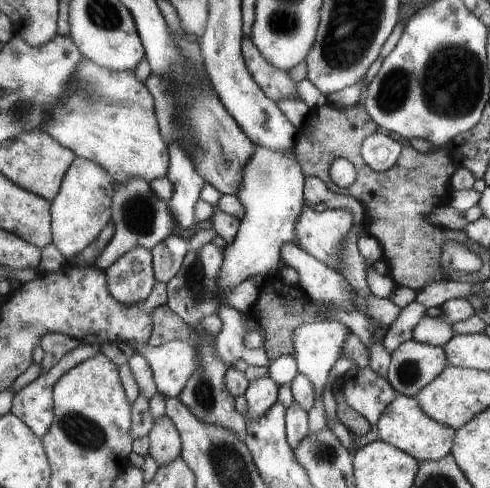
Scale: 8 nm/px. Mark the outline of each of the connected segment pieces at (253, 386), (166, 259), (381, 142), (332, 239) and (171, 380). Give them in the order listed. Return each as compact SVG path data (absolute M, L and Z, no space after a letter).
M269 374L249 383L247 391L243 394L247 398L250 408L243 413L245 420L255 421L264 416L268 409L277 403L278 389L279 386Z
M172 233L160 241L151 250L155 265L155 279L164 284L172 280L183 266L184 257L189 249L187 240L176 233Z
M387 133L371 134L362 144L363 159L379 173L396 164L401 150L402 145Z
M304 205L295 224L295 235L301 249L336 270L341 243L353 225L353 216L346 209L324 209L317 213Z
M170 341L151 347L132 343L153 372L158 393L165 397L177 397L184 388L187 378L201 366L197 348L190 341Z

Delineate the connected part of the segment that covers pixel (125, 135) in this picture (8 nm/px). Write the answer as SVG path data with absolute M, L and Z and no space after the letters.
M85 56L83 66L71 80L71 95L66 95L63 100L62 104L51 108L43 129L65 147L74 150L78 157L95 160L107 168L120 185L135 177L151 181L167 176L170 150L160 136L154 113L154 96L144 83L138 81L134 71L115 71Z

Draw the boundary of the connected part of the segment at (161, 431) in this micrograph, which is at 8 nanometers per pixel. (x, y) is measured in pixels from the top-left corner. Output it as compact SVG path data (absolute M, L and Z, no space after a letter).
M168 415L154 421L148 436L150 441L148 454L159 466L167 465L182 455L179 429Z

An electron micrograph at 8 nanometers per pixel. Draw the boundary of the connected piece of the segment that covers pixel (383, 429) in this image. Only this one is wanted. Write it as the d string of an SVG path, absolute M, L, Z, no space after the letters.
M400 395L384 409L377 422L380 440L407 452L417 461L443 459L454 450L455 429L429 417L416 397Z

